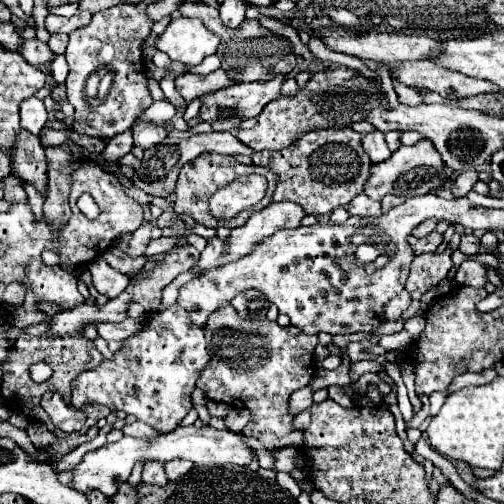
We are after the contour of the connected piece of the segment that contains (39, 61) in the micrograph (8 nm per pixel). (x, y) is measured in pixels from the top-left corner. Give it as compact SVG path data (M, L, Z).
M34 38L34 40L22 40L22 44L20 44L18 50L20 50L20 56L24 60L28 60L28 64L38 66L42 70L44 70L44 64L54 58L54 52L48 48L48 44L40 42L38 38Z

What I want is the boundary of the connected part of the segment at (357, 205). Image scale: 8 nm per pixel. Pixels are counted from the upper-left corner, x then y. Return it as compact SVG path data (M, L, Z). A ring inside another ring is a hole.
M358 194L350 204L348 204L348 214L350 216L380 216L380 202L370 200L366 194Z

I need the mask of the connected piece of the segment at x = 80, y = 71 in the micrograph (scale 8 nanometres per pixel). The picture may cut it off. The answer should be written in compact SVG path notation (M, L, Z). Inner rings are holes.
M118 4L92 16L86 28L70 34L66 60L70 74L66 94L74 106L74 132L88 138L110 140L130 130L134 120L154 102L142 70L142 42L152 30L152 20L134 4Z

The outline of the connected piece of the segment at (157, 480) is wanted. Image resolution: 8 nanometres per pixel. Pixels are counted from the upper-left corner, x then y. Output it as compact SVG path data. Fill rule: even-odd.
M144 464L142 482L144 482L144 484L158 484L158 486L166 486L166 484L168 484L168 478L166 478L164 466L162 466L162 464Z

